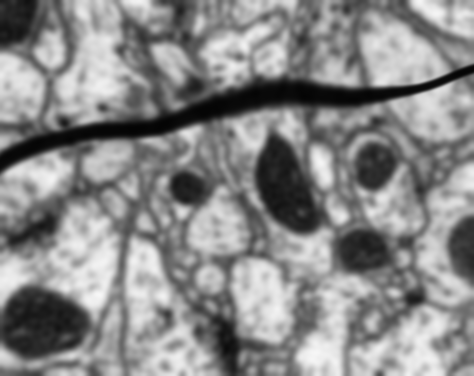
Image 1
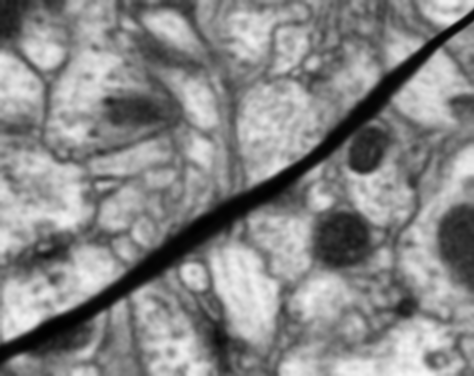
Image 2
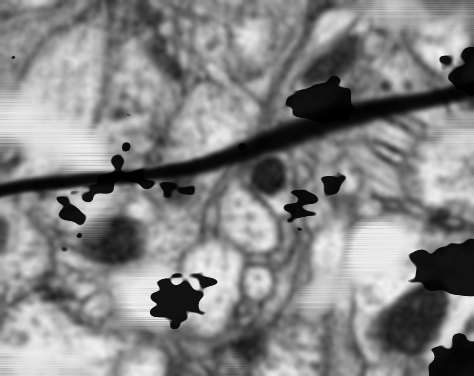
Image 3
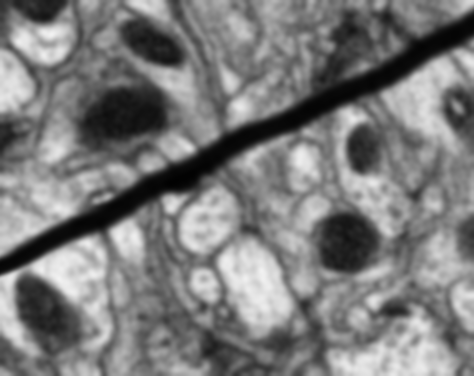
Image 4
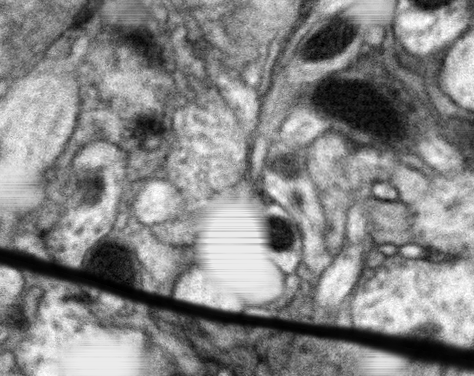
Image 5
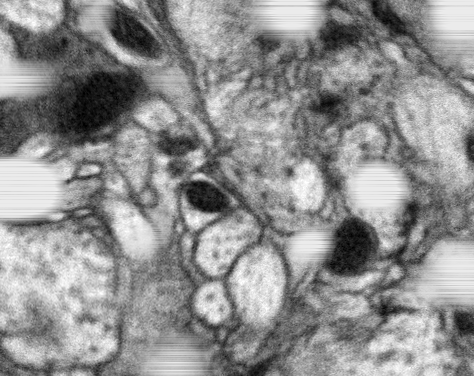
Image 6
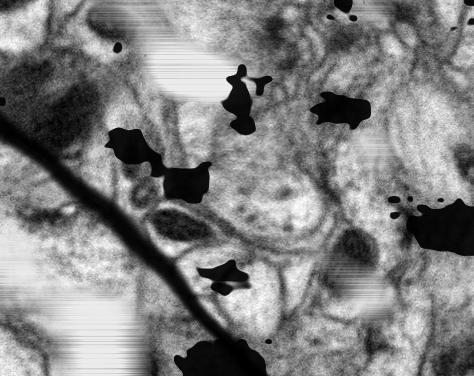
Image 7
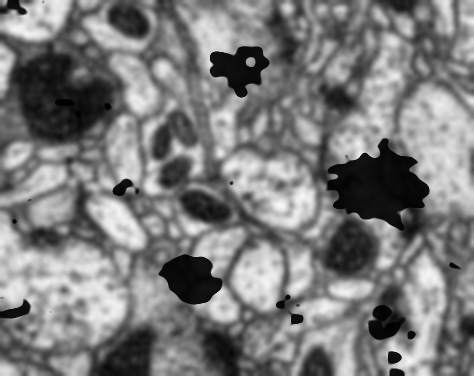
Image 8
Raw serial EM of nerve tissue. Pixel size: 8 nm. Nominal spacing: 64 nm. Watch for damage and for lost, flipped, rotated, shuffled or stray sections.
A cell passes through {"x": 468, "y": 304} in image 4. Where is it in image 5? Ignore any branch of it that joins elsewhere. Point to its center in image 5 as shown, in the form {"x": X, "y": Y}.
{"x": 6, "y": 283}

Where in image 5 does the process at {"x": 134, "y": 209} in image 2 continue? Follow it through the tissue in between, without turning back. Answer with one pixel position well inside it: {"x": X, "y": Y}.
{"x": 388, "y": 223}

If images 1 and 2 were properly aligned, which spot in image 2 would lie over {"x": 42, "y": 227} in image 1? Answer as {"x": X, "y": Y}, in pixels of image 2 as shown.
{"x": 47, "y": 257}

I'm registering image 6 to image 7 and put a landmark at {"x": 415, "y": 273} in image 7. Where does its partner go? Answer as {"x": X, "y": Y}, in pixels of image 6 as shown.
{"x": 417, "y": 255}

